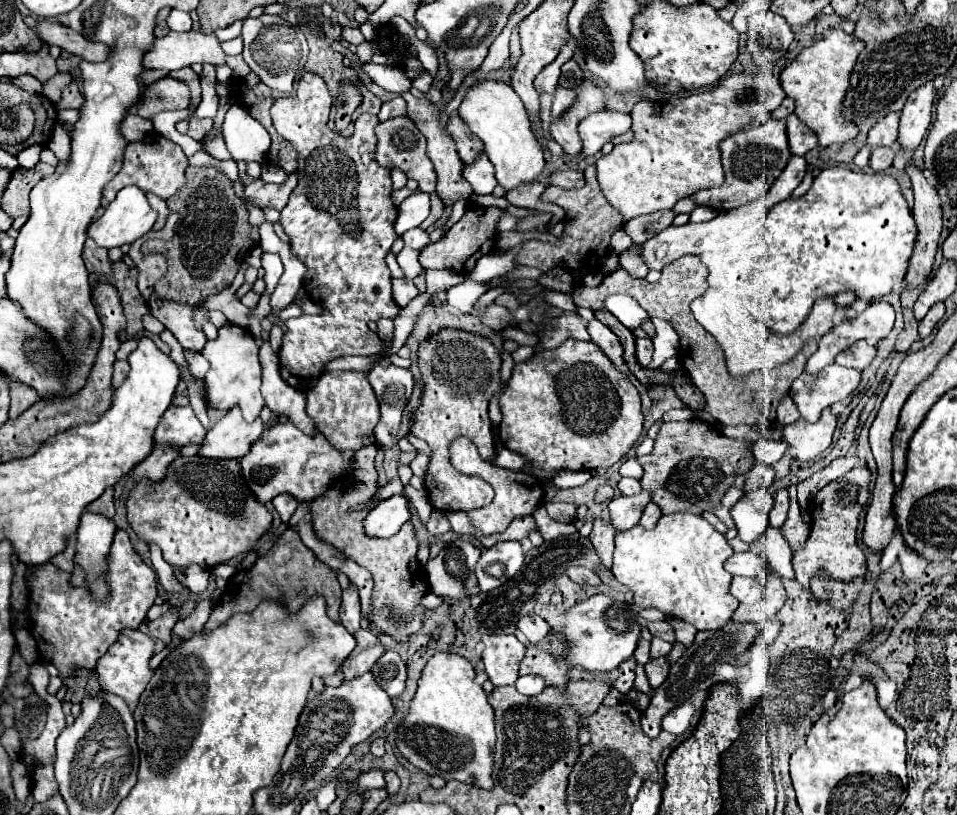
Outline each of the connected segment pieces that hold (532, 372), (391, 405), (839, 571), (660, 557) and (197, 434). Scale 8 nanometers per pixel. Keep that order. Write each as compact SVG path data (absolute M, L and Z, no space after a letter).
M574 338L564 340L558 348L540 350L526 362L516 364L498 402L502 412L502 444L508 450L524 456L524 472L538 480L552 480L560 468L570 472L594 472L598 468L610 468L628 454L632 444L638 440L644 422L640 412L640 396L634 384L622 372L618 372L602 352L598 352L594 342L580 342Z
M392 364L374 366L368 374L368 382L380 404L380 422L374 430L374 436L380 444L392 446L396 442L402 412L408 404L408 398L412 396L412 372Z
M854 466L842 478L824 486L810 502L810 514L812 514L810 538L806 540L804 548L800 548L796 552L796 556L792 556L796 580L804 588L810 586L810 578L818 570L824 570L830 578L846 582L846 584L852 582L854 576L866 576L864 552L860 550L860 546L856 542L856 528L858 528L858 516L870 496L868 484L870 484L868 468Z
M676 512L660 516L652 530L646 530L638 524L626 532L618 532L612 572L620 584L634 592L634 604L640 608L654 606L670 618L680 618L688 624L694 624L696 630L720 630L730 622L734 610L738 608L738 600L728 592L732 580L732 576L724 570L728 556L732 556L732 548L724 534L716 532L702 516Z
M170 406L154 432L154 444L182 448L186 444L202 444L204 436L206 430L190 406Z

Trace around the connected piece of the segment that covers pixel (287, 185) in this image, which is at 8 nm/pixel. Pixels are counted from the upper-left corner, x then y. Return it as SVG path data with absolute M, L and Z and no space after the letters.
M292 172L284 184L266 184L262 180L256 180L250 186L246 186L244 194L246 194L246 200L256 202L260 208L272 206L276 210L282 210L288 202L290 192L296 188L296 182L298 182L296 172Z

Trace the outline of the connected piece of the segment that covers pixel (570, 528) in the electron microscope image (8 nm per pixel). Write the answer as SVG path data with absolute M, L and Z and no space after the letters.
M544 503L538 506L532 516L536 524L538 524L540 534L542 534L544 540L554 540L554 538L560 538L560 536L568 536L568 534L578 532L574 524L558 524L556 520L552 520L548 516Z

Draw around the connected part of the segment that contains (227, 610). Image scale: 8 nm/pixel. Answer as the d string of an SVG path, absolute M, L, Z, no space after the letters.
M286 530L276 542L274 546L256 560L256 564L252 566L252 570L238 570L226 586L226 592L220 596L220 604L214 606L210 620L206 622L206 630L214 630L216 626L220 626L222 622L226 622L226 618L230 618L236 612L250 612L258 606L258 602L262 602L262 598L278 598L282 602L288 604L288 608L294 612L298 610L306 598L310 598L312 594L322 594L326 598L328 604L328 614L332 620L338 622L338 608L340 608L340 584L336 580L336 572L320 562L312 550L308 550L300 536L294 530Z

